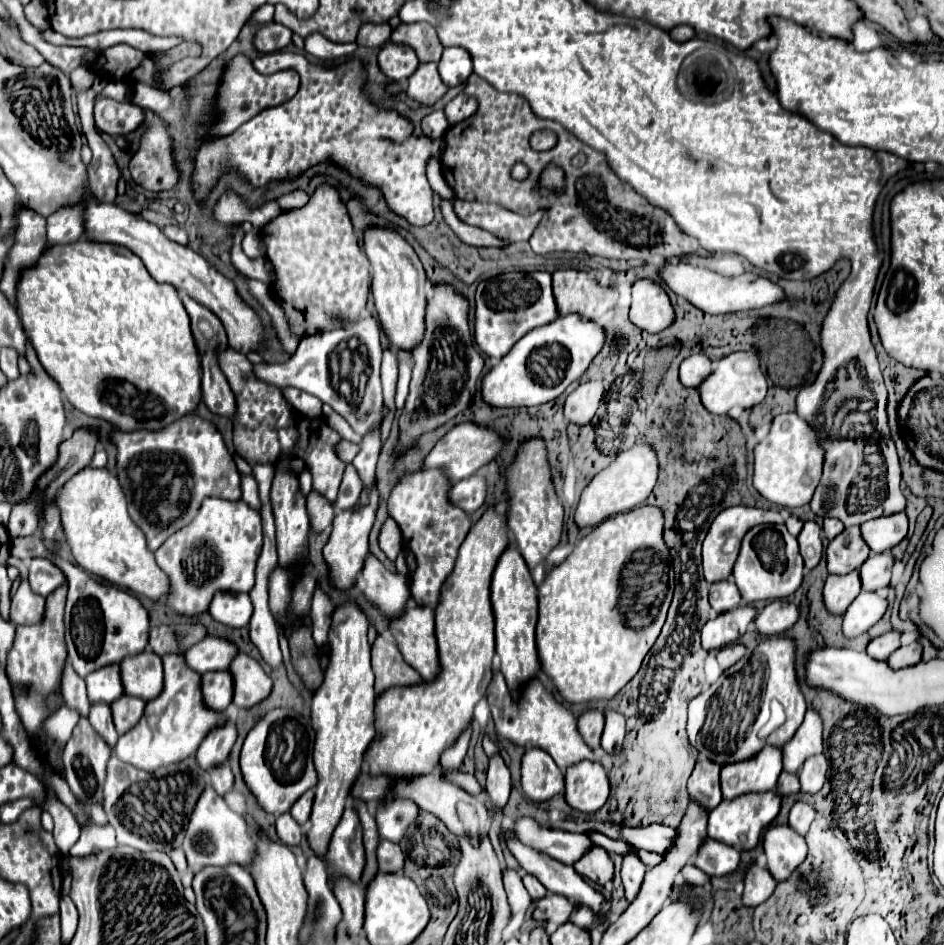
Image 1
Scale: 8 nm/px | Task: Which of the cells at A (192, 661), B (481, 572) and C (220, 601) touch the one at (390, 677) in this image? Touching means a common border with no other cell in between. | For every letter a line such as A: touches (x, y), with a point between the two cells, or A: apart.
A: apart
B: touches (399, 686)
C: apart

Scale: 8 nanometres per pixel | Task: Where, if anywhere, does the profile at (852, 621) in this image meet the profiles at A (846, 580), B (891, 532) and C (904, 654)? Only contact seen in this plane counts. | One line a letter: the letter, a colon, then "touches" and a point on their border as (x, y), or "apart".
A: touches (851, 603)
B: apart
C: apart

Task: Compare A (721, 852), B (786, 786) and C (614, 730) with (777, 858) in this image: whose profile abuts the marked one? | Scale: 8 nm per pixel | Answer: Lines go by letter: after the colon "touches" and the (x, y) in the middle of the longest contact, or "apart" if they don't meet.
A: apart
B: apart
C: apart

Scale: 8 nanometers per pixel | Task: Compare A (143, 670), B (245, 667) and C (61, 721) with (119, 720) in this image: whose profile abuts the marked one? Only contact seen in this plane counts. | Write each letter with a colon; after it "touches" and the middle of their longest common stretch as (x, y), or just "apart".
A: touches (136, 697)
B: apart
C: apart

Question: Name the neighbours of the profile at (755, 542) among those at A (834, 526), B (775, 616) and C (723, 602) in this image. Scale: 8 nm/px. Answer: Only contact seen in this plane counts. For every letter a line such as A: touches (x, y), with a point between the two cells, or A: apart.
A: apart
B: touches (778, 598)
C: touches (737, 588)

